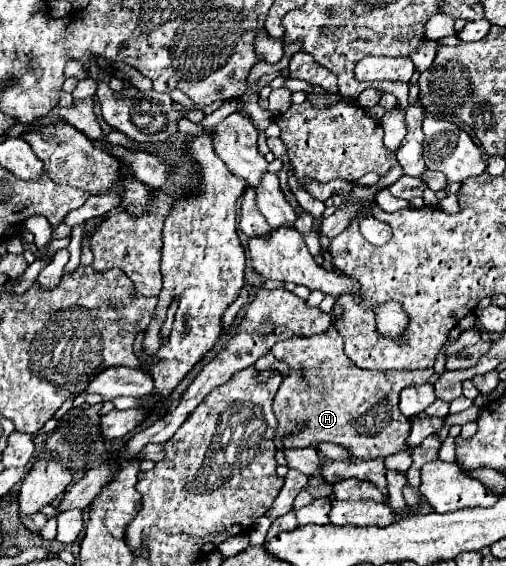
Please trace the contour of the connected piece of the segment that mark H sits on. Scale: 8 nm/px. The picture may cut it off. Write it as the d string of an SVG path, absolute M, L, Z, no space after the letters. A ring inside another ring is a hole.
M331 325L321 335L313 335L313 337L305 337L305 339L293 337L289 341L281 341L271 349L271 353L277 359L287 361L287 365L291 369L291 375L283 377L283 383L281 383L281 387L275 395L275 403L273 403L275 417L279 421L275 435L283 435L283 445L311 447L315 443L329 441L329 443L345 447L351 453L351 457L359 457L359 459L387 457L387 455L407 449L407 437L411 433L411 423L397 409L399 393L405 387L427 383L427 379L433 375L431 369L413 369L413 371L365 371L365 369L359 369L345 355L343 337L339 335L335 325ZM299 423L305 425L305 431L291 433L291 429Z

